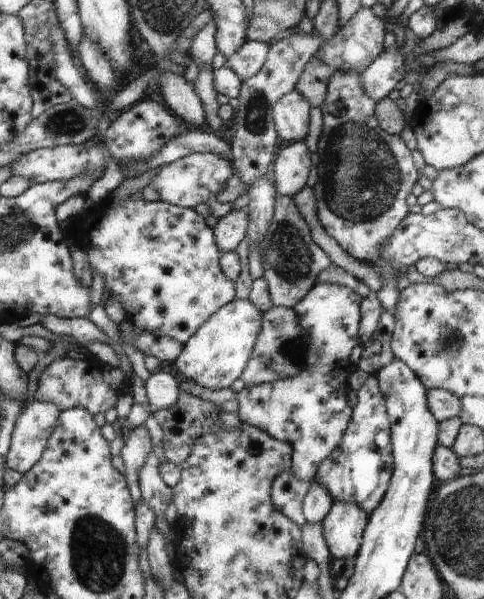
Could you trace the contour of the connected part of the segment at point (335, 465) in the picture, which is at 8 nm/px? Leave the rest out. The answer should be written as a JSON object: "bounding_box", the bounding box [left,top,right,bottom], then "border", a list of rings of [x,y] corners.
{"bounding_box":[319,376,393,513],"border":[[[377,376],[370,377],[354,395],[355,423],[351,423],[351,431],[347,431],[347,439],[343,447],[333,451],[323,463],[323,471],[319,471],[319,483],[322,483],[335,502],[357,504],[367,513],[373,513],[382,503],[388,490],[393,473],[390,421],[386,410],[384,395],[379,389]]]}

